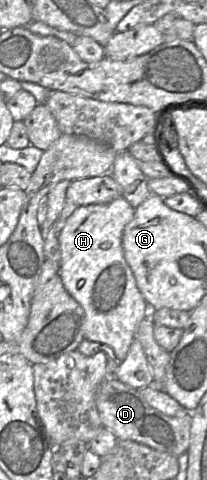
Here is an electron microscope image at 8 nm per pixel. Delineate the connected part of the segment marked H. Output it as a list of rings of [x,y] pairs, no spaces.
[[[123,197],[107,204],[81,205],[58,235],[59,275],[65,290],[84,310],[84,338],[110,347],[118,362],[126,358],[139,323],[151,310],[136,286],[122,248],[123,231],[134,210]]]

